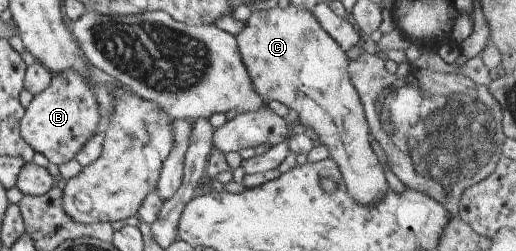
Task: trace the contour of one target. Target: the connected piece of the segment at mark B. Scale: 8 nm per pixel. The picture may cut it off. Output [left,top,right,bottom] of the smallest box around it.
[18,70,99,166]

